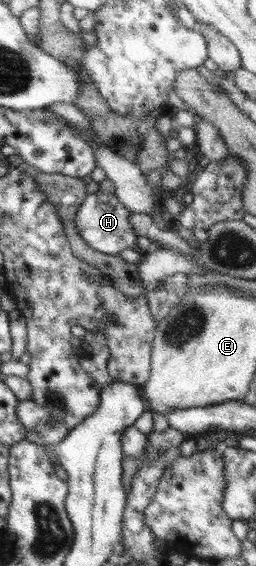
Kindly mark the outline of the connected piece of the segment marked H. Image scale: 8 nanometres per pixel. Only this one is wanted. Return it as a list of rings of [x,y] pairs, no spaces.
[[[98,191],[88,194],[88,197],[82,201],[80,209],[76,211],[74,222],[76,222],[78,233],[88,246],[102,253],[119,256],[124,249],[138,249],[138,234],[134,232],[130,223],[132,213],[132,210],[120,203],[115,193]]]

